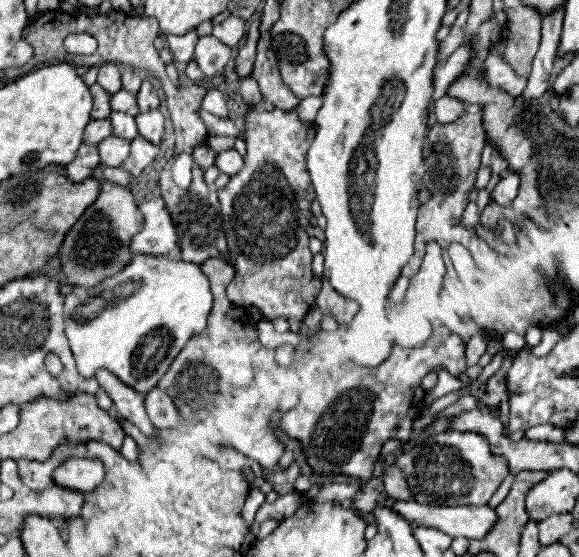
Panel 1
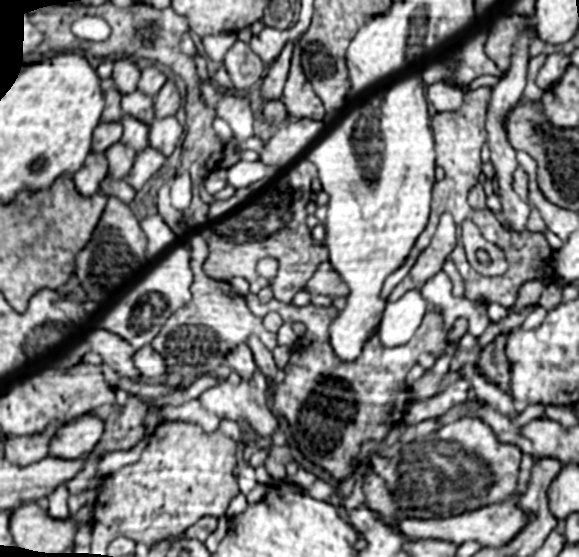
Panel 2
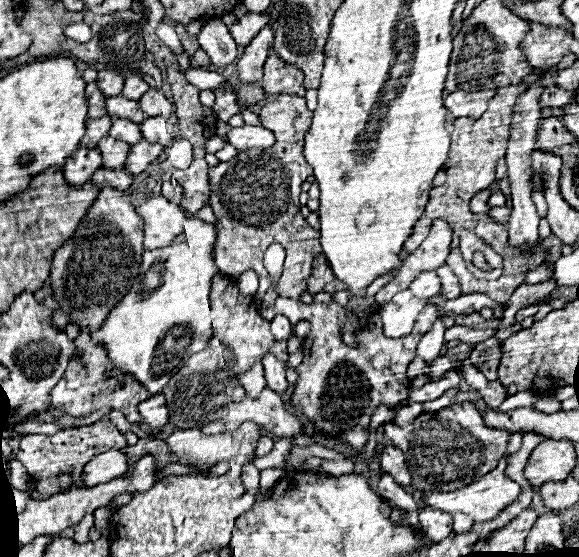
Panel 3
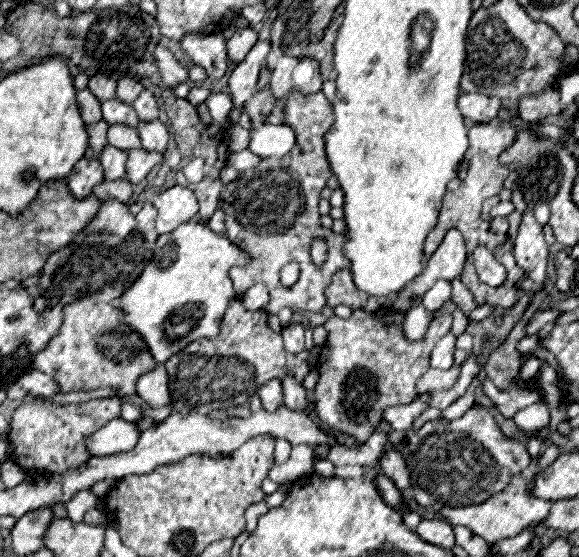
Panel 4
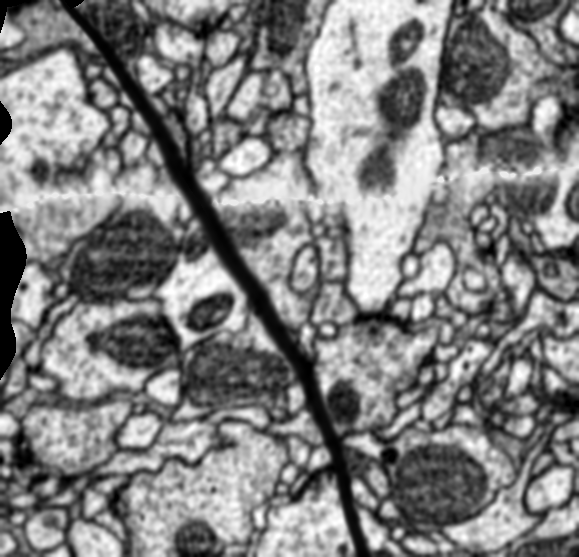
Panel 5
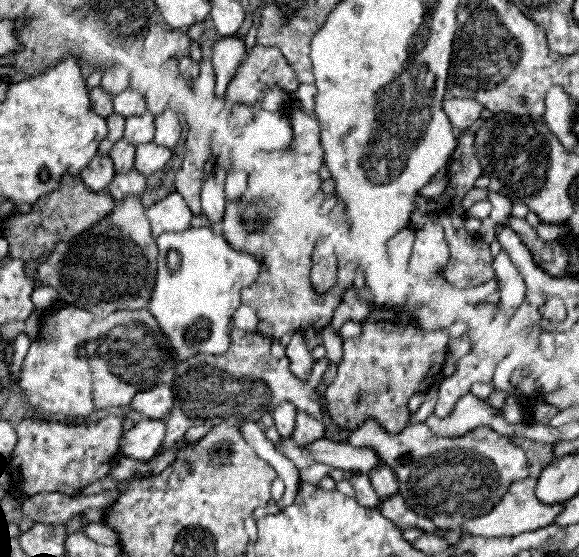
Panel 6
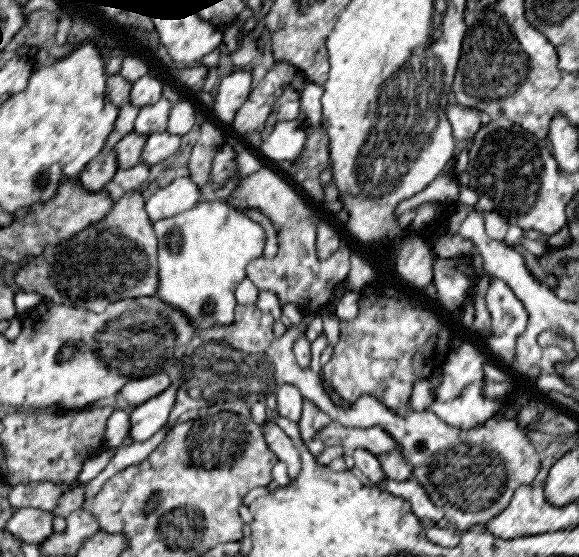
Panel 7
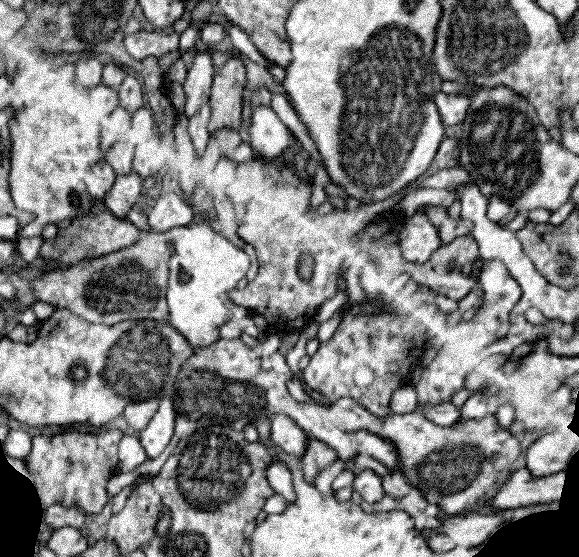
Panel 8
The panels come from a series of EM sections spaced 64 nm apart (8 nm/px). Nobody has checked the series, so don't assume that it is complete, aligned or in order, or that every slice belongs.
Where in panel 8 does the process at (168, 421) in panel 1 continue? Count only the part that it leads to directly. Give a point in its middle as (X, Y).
(139, 415)

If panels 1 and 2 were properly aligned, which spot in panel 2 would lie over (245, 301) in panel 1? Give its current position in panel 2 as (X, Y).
(225, 276)

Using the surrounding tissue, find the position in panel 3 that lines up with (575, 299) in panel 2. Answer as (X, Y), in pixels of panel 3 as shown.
(570, 307)

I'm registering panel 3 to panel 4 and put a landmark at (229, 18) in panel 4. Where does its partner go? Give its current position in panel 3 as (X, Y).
(234, 5)

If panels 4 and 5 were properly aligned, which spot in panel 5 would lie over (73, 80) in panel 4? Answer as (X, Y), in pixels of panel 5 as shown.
(85, 67)

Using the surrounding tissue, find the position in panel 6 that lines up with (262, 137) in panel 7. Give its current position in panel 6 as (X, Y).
(256, 121)

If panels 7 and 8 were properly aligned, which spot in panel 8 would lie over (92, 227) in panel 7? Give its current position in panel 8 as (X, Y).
(119, 248)

